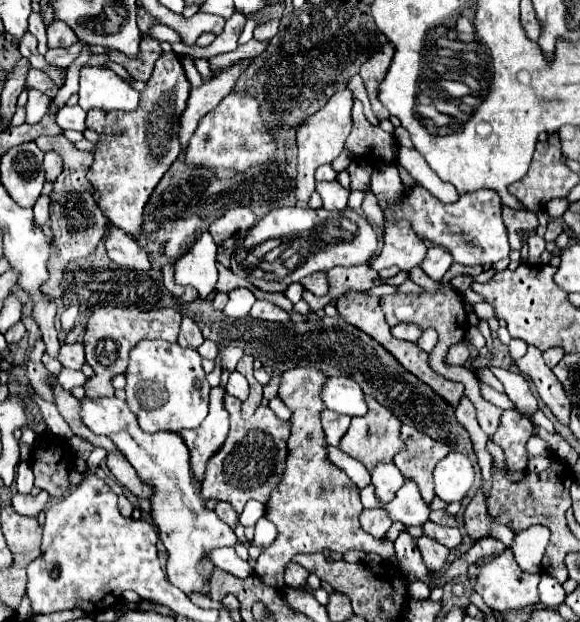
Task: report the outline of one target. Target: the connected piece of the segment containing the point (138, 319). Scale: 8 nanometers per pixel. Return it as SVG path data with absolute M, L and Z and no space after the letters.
M112 305L96 307L88 319L86 335L84 335L86 363L94 369L94 377L88 379L88 383L84 385L86 395L88 397L98 397L98 395L110 397L110 395L114 395L110 381L114 375L126 371L130 349L142 339L176 341L178 333L180 333L180 321L182 321L182 315L176 309L140 311L136 307L112 307Z

